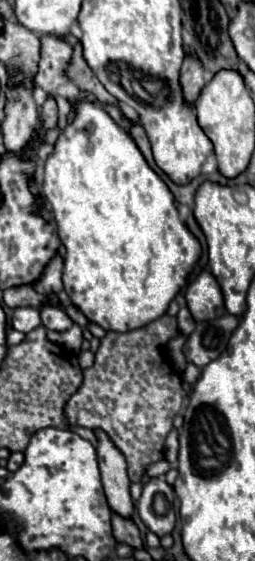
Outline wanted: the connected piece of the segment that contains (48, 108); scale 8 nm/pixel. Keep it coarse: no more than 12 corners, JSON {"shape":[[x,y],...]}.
{"shape":[[52,98],[42,104],[46,128],[58,126],[58,108]]}

